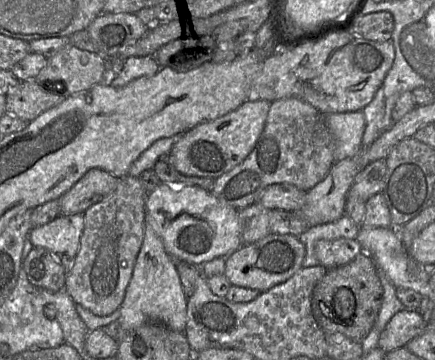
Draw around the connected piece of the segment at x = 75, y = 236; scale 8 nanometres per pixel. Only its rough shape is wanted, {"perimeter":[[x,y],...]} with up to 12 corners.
{"perimeter":[[84,214],[58,215],[33,227],[28,241],[75,263]]}

